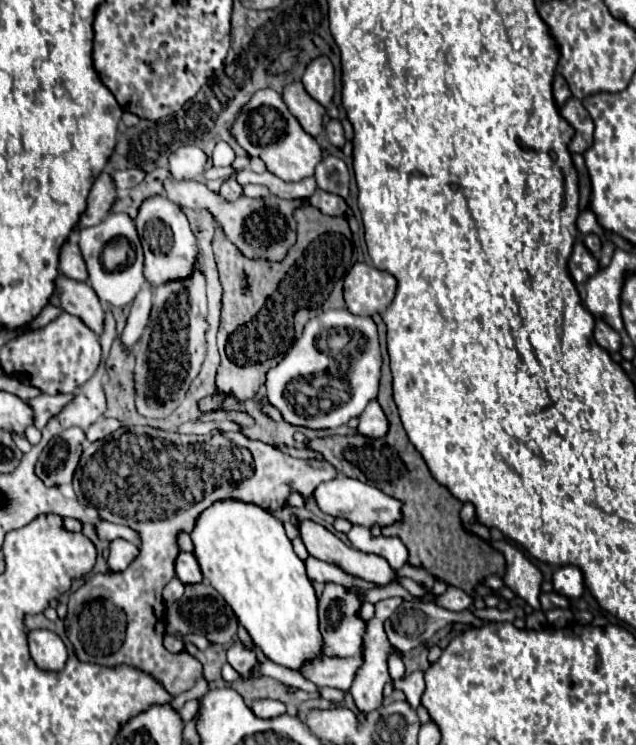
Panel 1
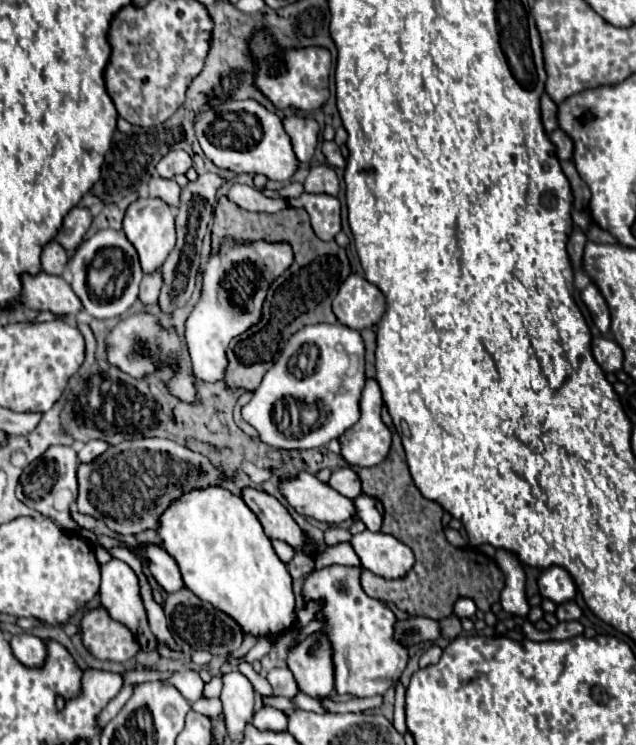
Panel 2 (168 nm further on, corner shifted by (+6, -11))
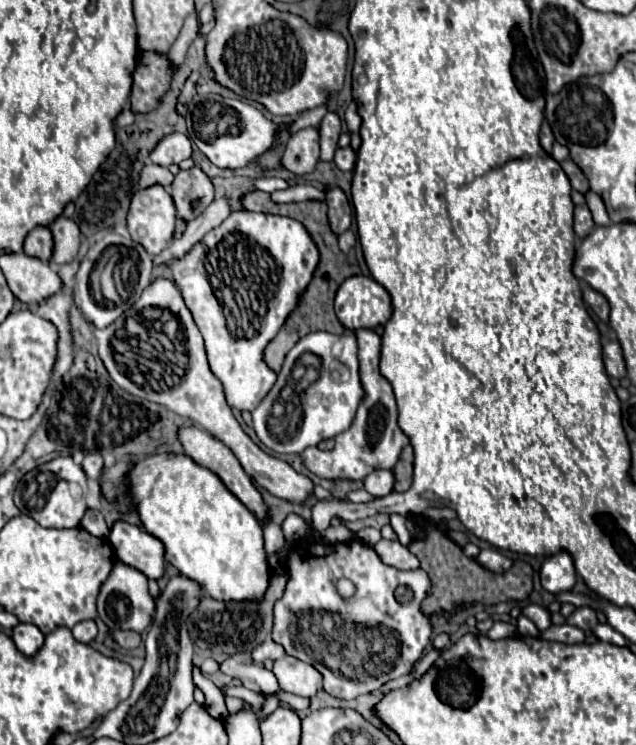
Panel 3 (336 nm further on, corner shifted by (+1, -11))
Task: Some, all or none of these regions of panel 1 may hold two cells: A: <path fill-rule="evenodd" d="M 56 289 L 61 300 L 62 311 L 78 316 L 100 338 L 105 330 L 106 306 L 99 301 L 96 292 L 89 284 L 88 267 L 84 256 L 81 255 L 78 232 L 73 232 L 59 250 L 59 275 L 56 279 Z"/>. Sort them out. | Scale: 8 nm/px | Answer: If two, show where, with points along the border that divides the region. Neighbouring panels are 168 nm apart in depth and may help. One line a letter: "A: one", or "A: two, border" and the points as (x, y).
A: two, border (59, 273), (74, 279), (88, 283)

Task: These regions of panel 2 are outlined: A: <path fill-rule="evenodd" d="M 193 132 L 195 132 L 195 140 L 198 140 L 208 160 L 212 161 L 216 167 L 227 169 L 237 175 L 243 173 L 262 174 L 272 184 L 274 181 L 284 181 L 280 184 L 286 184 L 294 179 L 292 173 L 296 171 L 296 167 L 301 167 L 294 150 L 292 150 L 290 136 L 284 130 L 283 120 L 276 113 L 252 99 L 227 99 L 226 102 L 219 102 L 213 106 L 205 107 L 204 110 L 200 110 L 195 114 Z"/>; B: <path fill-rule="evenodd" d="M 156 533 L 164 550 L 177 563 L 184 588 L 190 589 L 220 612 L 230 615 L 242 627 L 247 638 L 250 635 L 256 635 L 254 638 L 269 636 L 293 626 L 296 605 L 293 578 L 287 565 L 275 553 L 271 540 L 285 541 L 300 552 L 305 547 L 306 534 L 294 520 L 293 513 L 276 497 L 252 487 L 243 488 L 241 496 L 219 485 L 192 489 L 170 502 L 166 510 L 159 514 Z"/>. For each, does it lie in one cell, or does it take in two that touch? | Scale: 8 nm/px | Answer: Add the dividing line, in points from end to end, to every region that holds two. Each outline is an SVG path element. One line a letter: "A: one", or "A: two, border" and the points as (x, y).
A: one
B: two, border (241, 496), (243, 502), (257, 518), (262, 530), (271, 539)

